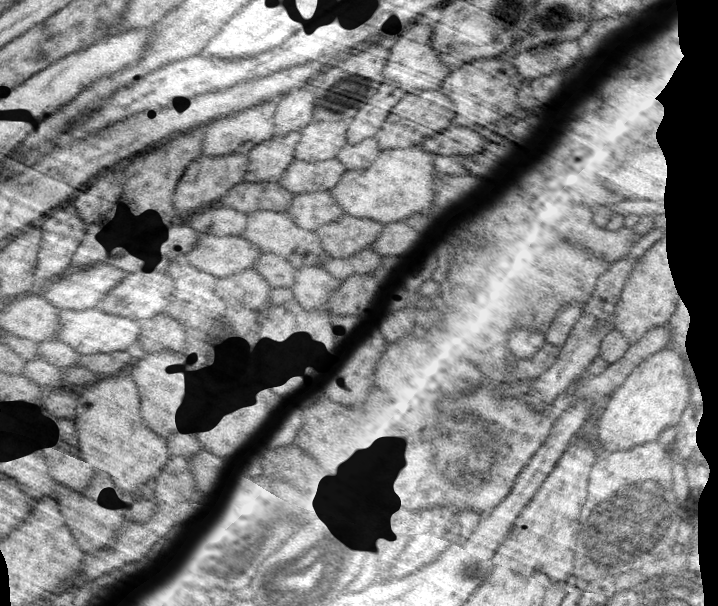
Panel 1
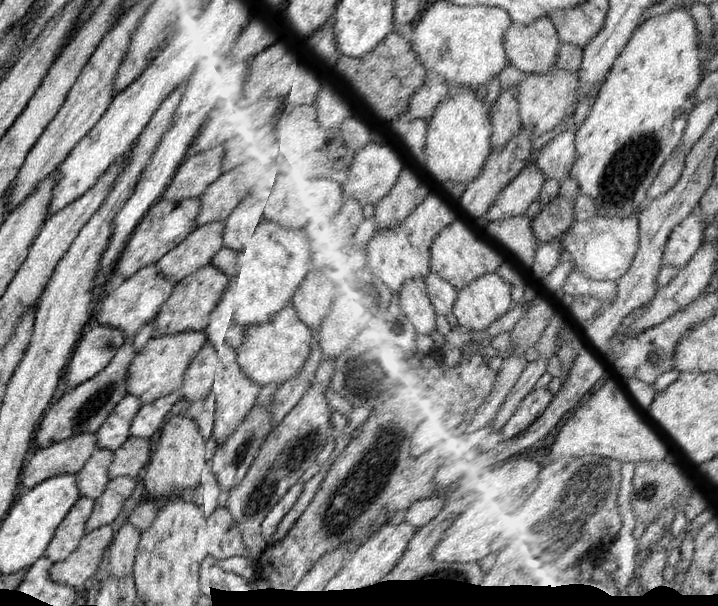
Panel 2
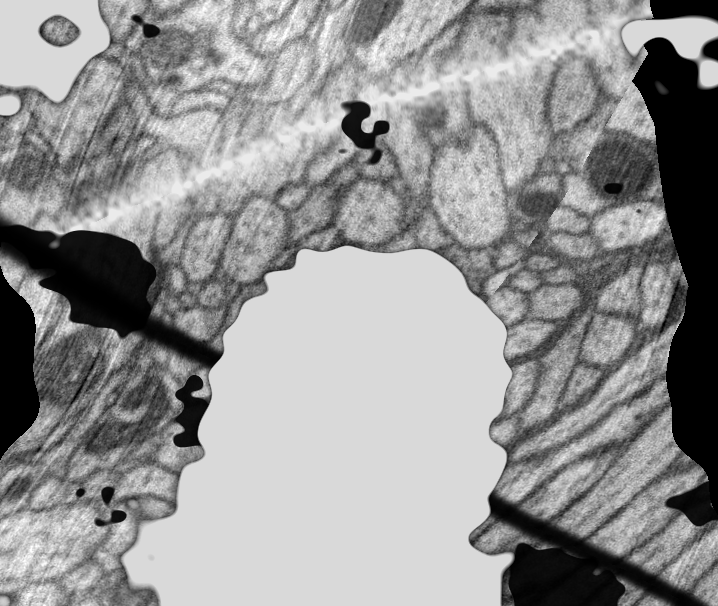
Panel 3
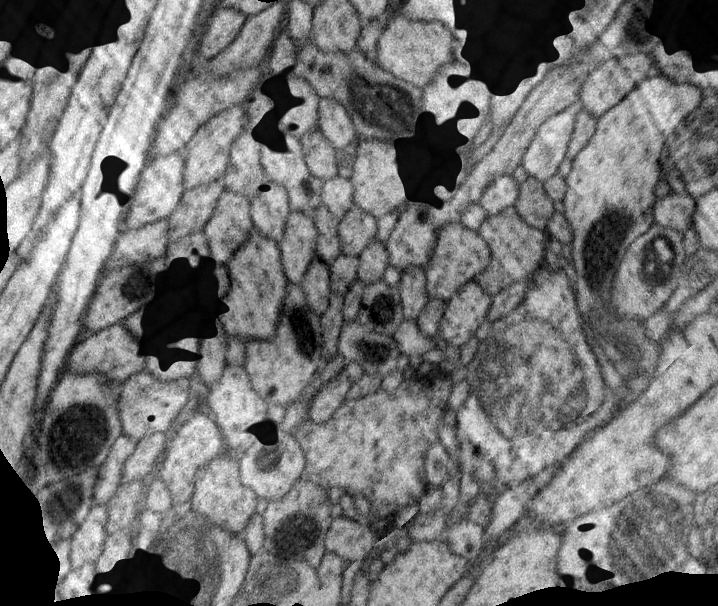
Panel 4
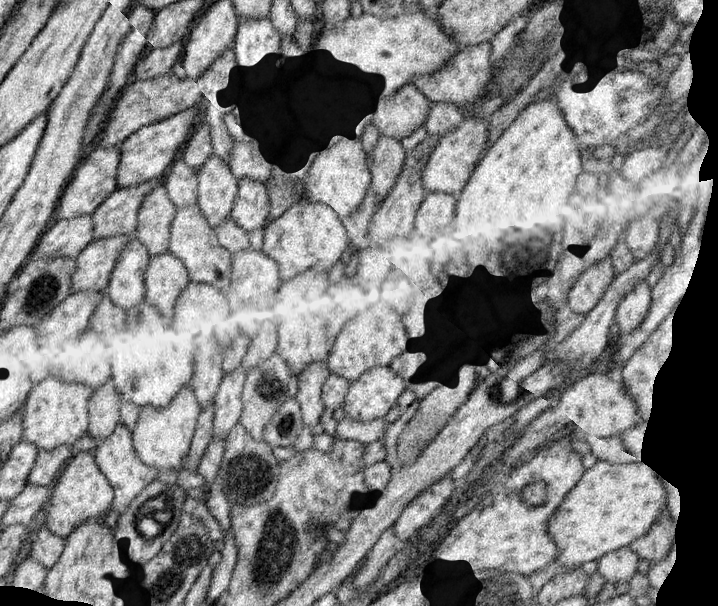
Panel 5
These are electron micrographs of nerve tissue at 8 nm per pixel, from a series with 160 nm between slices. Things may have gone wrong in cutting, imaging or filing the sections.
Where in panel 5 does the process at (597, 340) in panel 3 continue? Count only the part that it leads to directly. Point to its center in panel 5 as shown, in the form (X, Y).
(170, 26)

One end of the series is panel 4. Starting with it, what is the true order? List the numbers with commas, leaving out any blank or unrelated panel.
4, 1, 5, 2, 3

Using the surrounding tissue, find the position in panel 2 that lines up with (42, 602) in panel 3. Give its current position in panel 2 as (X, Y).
(124, 577)

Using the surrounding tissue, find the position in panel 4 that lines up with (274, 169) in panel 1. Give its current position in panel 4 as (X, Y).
(228, 195)

